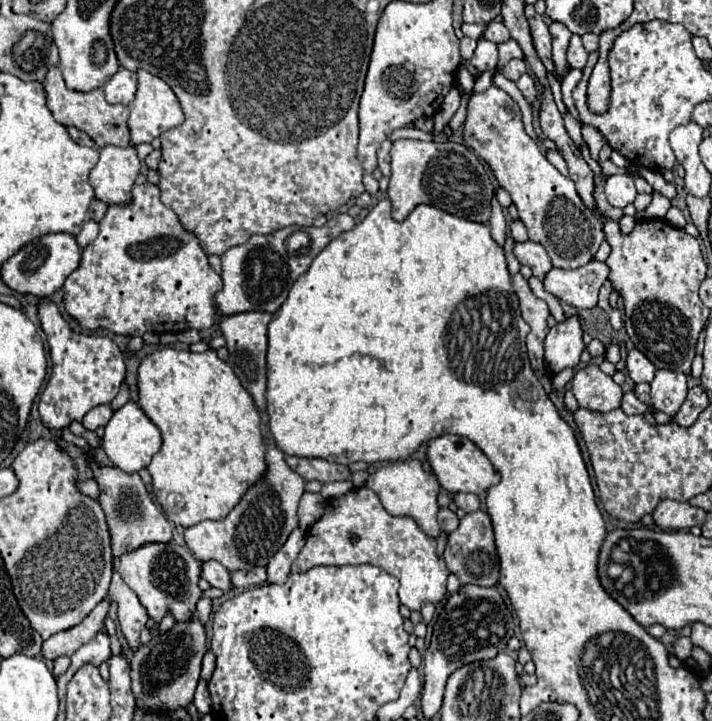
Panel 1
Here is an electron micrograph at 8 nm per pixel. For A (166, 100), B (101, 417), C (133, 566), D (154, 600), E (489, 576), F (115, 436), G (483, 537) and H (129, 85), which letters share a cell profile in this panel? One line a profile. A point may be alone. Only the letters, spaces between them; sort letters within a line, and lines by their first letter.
A
B
C D
E G
F
H

